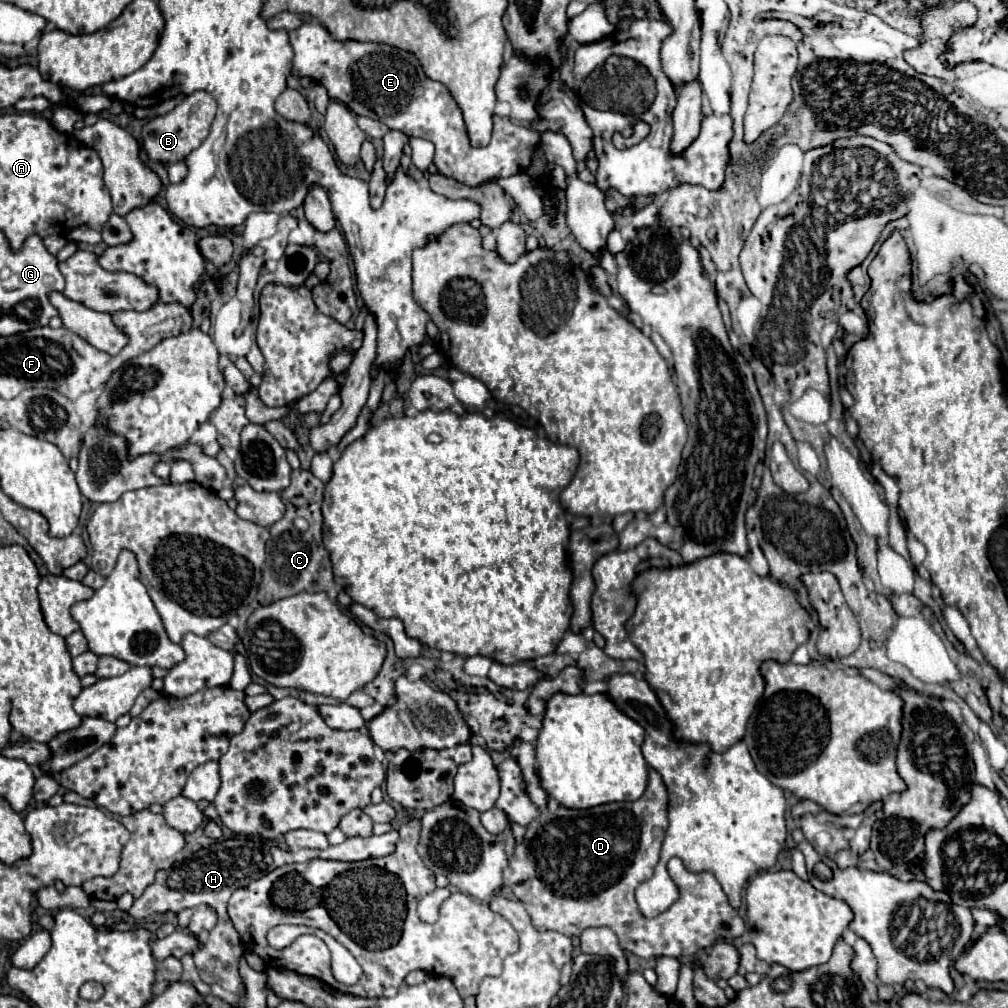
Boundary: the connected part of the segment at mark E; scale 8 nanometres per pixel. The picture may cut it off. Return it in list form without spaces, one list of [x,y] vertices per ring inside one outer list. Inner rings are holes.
[[[306,22],[292,30],[290,44],[294,48],[294,76],[308,76],[320,82],[330,98],[346,104],[358,116],[380,120],[406,136],[430,140],[436,146],[434,164],[438,172],[462,184],[476,186],[524,172],[530,166],[532,152],[540,144],[540,134],[536,130],[512,124],[510,118],[494,114],[490,144],[479,148],[470,146],[462,112],[452,94],[444,84],[428,78],[418,58],[406,50],[376,42],[340,42],[318,22]]]

